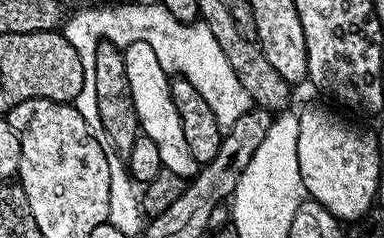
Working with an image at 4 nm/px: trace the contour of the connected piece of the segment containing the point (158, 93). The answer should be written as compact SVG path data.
M142 41L124 46L123 52L127 67L127 83L131 83L131 99L137 112L140 132L147 139L155 142L162 169L169 169L175 175L186 179L196 177L199 166L195 155L191 155L187 135L183 135L181 116L173 102L171 77L161 65L161 54L157 52L154 45Z

